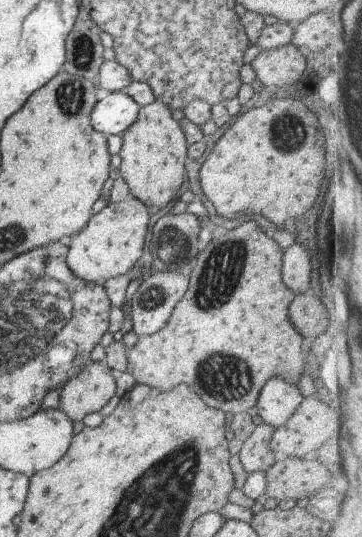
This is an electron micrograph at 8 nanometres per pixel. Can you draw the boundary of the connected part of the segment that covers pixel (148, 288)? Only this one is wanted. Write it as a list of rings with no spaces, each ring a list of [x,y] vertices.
[[[175,268],[170,270],[157,270],[151,276],[143,278],[141,284],[133,295],[130,301],[130,317],[133,333],[139,336],[147,336],[154,334],[165,325],[169,319],[173,308],[177,306],[177,302],[183,298],[188,284],[188,274],[177,272]]]

